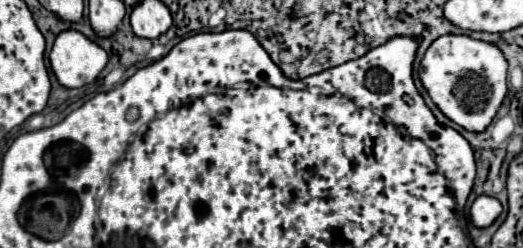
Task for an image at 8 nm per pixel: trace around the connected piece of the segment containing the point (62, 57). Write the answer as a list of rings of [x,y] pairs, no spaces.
[[[74,29],[62,31],[50,51],[50,67],[58,83],[68,89],[92,83],[106,63],[106,51]]]

